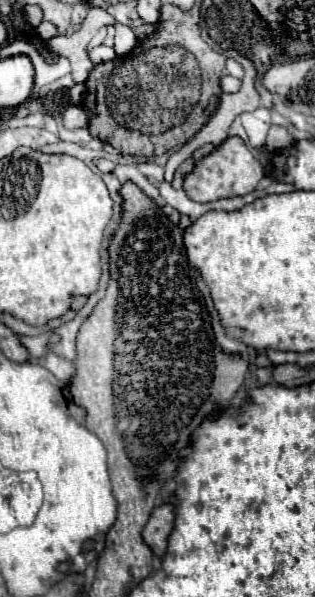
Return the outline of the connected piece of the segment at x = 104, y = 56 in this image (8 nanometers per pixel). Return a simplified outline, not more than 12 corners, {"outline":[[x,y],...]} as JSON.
{"outline":[[98,46],[88,52],[94,64],[112,62],[114,48]]}

